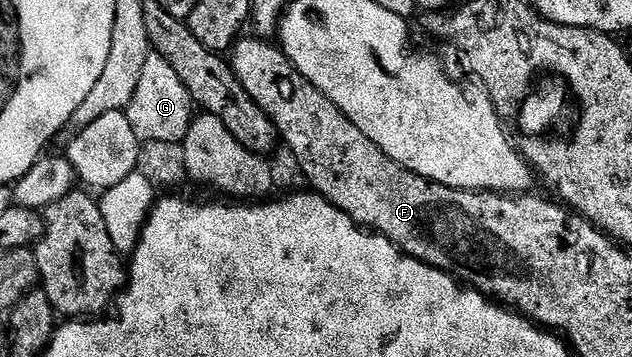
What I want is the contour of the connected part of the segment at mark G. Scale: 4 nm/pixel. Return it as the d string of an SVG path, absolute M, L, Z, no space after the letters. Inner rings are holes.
M151 51L144 63L143 75L140 76L135 95L125 112L142 144L149 142L182 144L195 116L195 104L171 64L159 53Z

